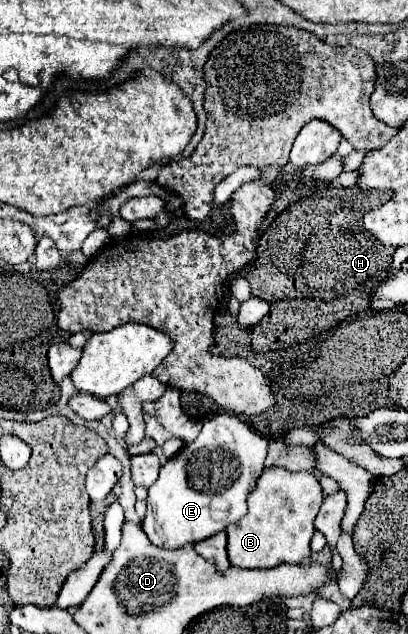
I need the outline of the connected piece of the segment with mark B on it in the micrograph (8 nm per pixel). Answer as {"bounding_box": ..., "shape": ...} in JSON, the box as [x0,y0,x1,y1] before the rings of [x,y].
{"bounding_box":[226,468,322,568],"shape":[[[264,468],[256,488],[248,496],[248,514],[240,522],[226,528],[228,558],[238,568],[276,568],[280,564],[302,564],[310,556],[310,540],[314,534],[314,518],[322,504],[322,488],[314,474],[290,472],[286,468]]]}

